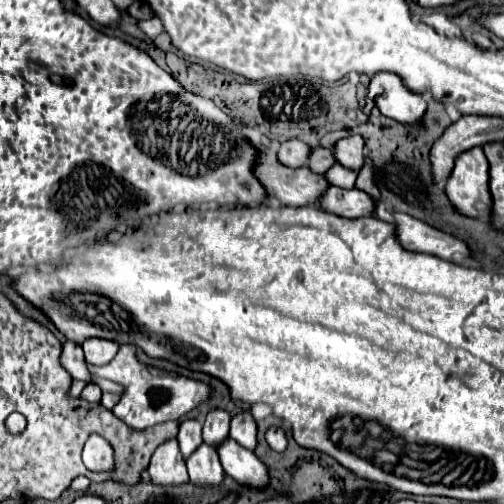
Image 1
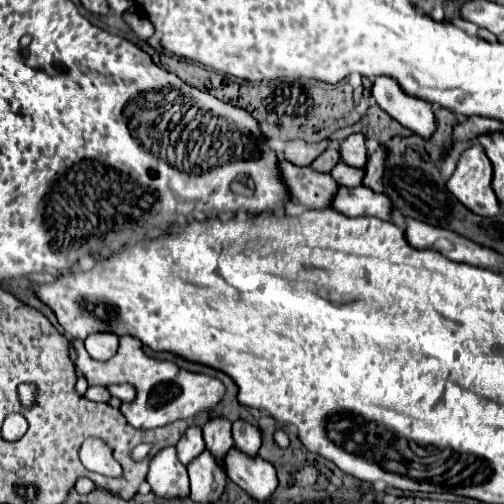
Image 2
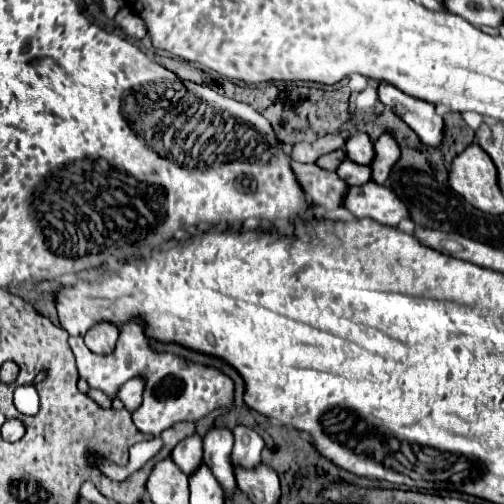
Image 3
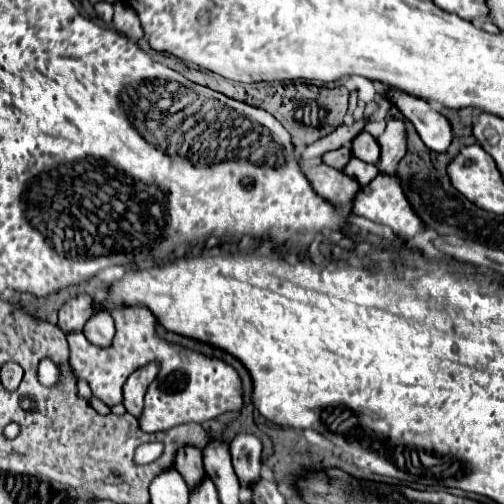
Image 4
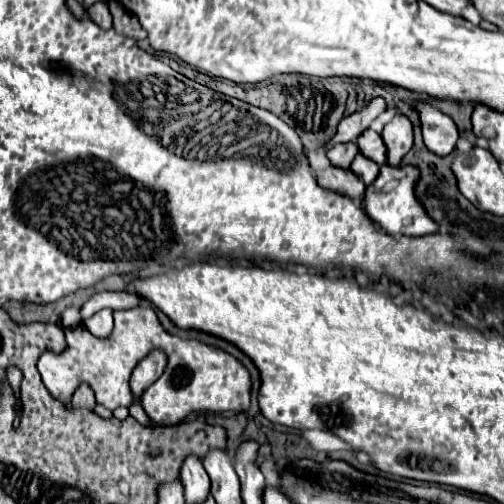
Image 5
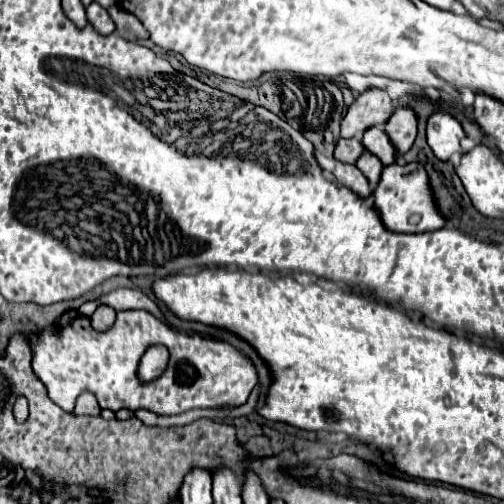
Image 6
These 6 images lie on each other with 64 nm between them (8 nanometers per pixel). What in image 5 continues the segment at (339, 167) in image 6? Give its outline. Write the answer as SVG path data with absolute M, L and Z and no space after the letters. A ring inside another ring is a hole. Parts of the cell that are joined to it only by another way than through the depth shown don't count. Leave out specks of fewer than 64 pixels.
M330 166L326 170L320 170L316 172L316 182L330 190L330 192L336 192L336 194L342 194L342 196L348 196L352 198L354 202L362 200L364 196L364 182L350 170L344 170L344 168L336 168L336 166Z

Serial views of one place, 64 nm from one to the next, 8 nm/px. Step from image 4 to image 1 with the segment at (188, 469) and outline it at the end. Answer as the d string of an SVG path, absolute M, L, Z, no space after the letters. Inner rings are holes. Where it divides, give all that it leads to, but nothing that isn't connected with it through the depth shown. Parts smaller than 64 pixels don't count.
M192 418L182 420L176 438L180 442L180 450L182 450L184 458L188 458L190 452L194 452L202 444L202 424Z

